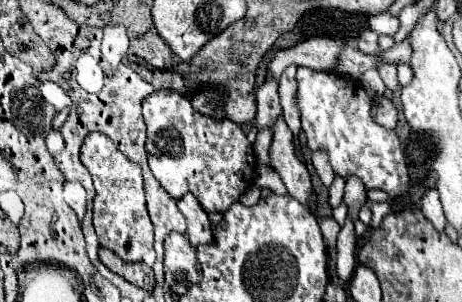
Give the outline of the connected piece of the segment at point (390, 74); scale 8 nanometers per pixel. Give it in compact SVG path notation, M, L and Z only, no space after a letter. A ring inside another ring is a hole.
M383 63L379 69L379 75L381 75L381 79L385 81L385 85L387 85L387 89L397 89L399 87L399 83L397 83L397 65L389 65L389 63Z

